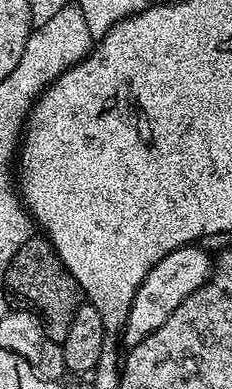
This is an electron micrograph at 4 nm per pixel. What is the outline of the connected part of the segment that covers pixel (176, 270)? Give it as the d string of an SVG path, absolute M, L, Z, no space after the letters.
M191 245L181 247L168 257L164 257L144 277L144 281L138 286L136 297L132 301L132 309L128 313L126 330L122 332L120 339L123 344L133 345L144 341L148 333L160 329L168 317L172 317L172 309L184 302L196 289L200 289L210 279L212 274L212 255L205 251L205 246Z

